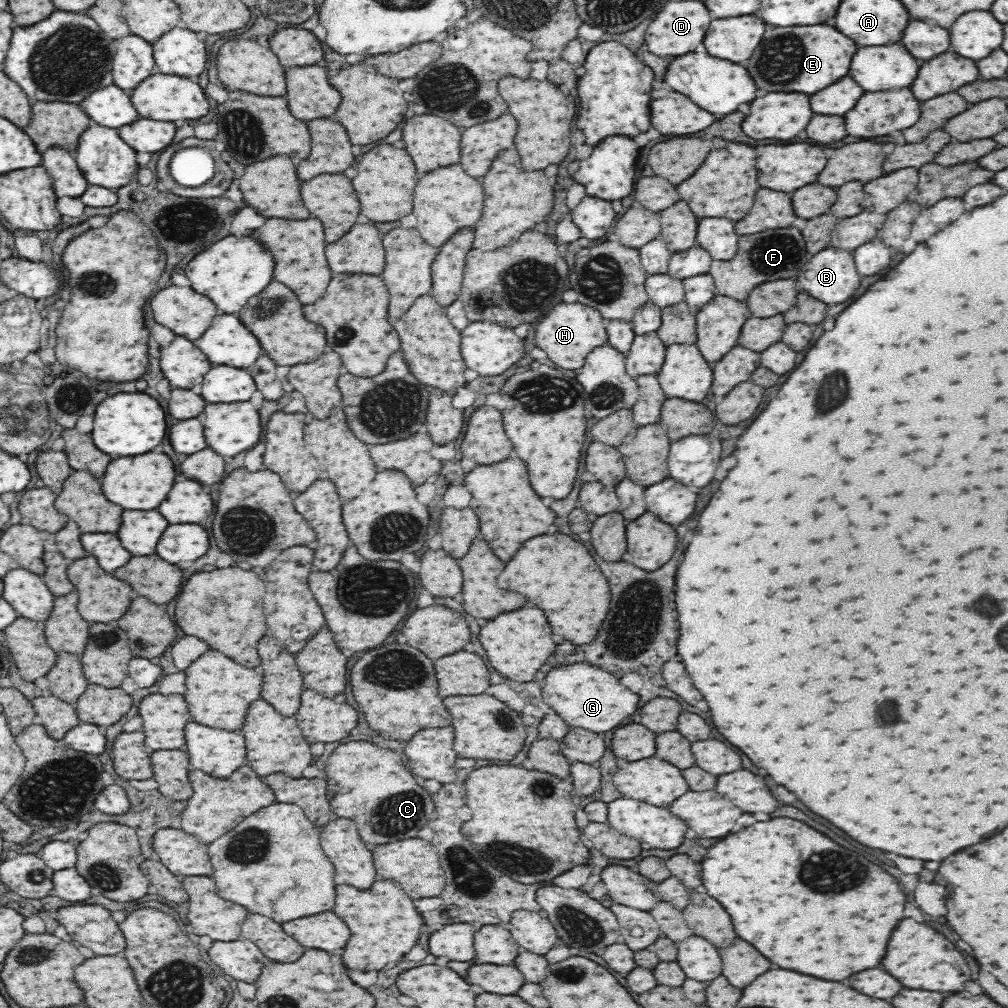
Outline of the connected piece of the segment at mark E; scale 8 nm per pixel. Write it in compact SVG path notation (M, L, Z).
M820 24L820 26L790 26L790 28L768 28L764 34L764 40L748 60L748 72L752 74L752 80L756 82L758 88L766 92L804 92L804 94L814 94L832 82L840 80L842 76L848 74L850 70L850 60L856 52L856 44L840 34L836 28Z

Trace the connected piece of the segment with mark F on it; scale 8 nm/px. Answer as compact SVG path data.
M778 228L778 230L764 230L756 234L742 236L738 240L738 254L727 261L713 260L709 273L713 276L715 290L718 294L740 298L744 300L750 290L758 284L780 280L780 278L794 278L800 268L812 258L813 254L806 250L807 246L801 230L798 228Z

